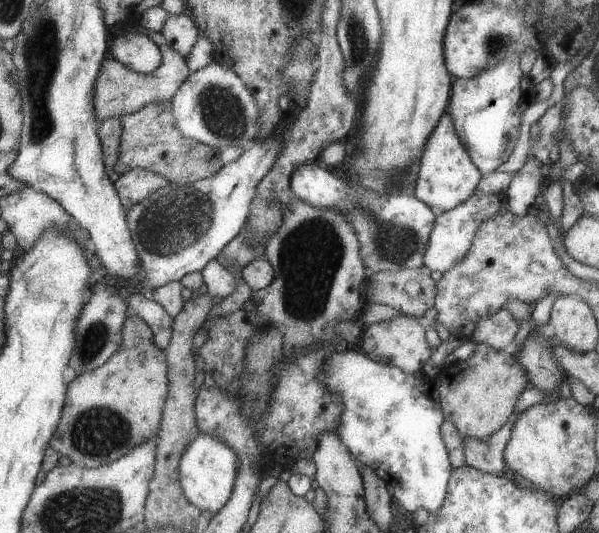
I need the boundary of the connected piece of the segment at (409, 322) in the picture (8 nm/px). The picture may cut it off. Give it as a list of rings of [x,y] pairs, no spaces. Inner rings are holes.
[[[405,314],[396,315],[386,321],[372,323],[365,331],[362,331],[360,349],[362,353],[365,353],[365,357],[381,362],[382,365],[398,367],[404,373],[421,372],[433,351],[426,342],[425,329],[414,317]]]

